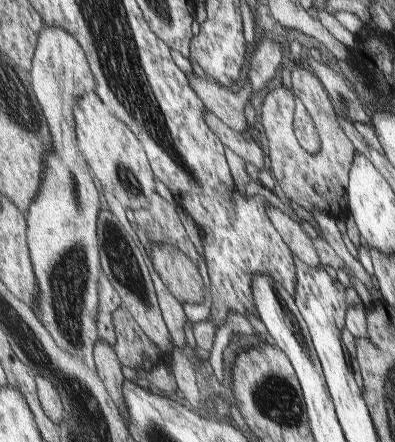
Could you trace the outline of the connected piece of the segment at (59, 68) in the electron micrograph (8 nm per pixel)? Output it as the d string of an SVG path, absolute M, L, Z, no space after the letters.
M45 24L39 37L33 69L27 77L33 79L41 112L47 114L55 149L47 153L42 188L26 214L30 254L39 282L35 313L61 349L73 353L81 361L83 359L87 365L92 353L93 369L98 369L94 351L101 337L93 315L99 313L102 300L99 297L99 275L105 273L99 247L100 188L79 147L75 123L79 99L96 91L96 79L86 50L67 29Z

